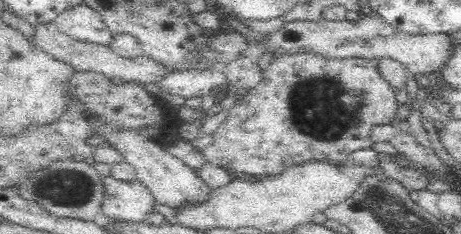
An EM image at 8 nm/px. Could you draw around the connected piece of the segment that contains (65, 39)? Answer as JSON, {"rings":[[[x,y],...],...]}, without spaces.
{"rings":[[[54,22],[34,25],[34,34],[27,39],[30,41],[30,44],[39,46],[50,58],[72,66],[75,72],[94,72],[102,74],[109,79],[120,78],[127,83],[138,82],[144,84],[144,86],[146,86],[146,83],[155,82],[162,75],[171,72],[171,70],[162,68],[157,62],[150,60],[143,54],[132,59],[122,58],[109,45],[97,45],[78,41],[60,32]]]}

